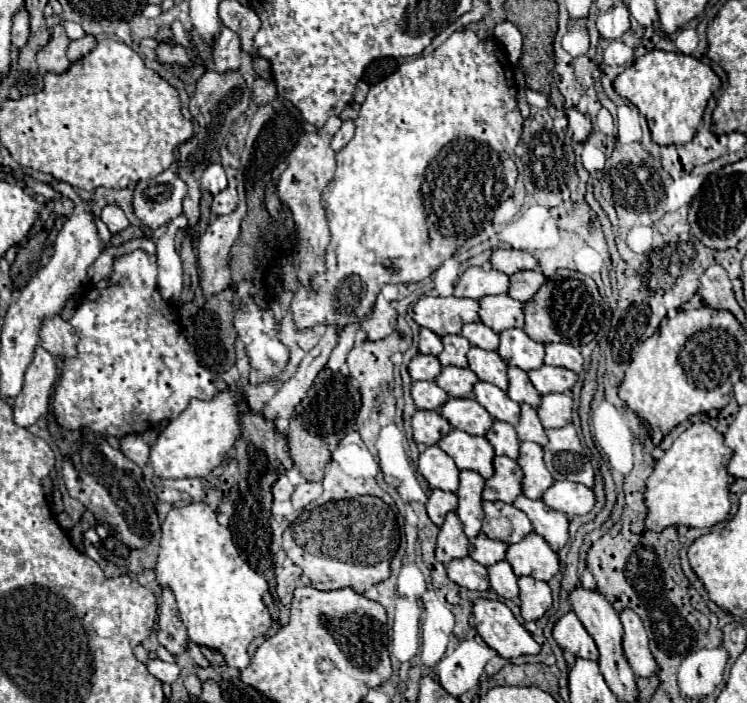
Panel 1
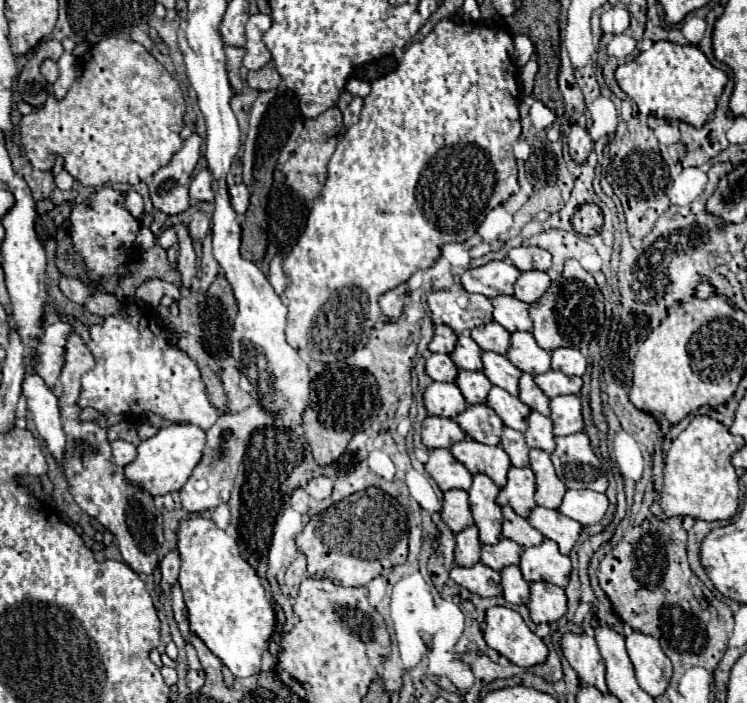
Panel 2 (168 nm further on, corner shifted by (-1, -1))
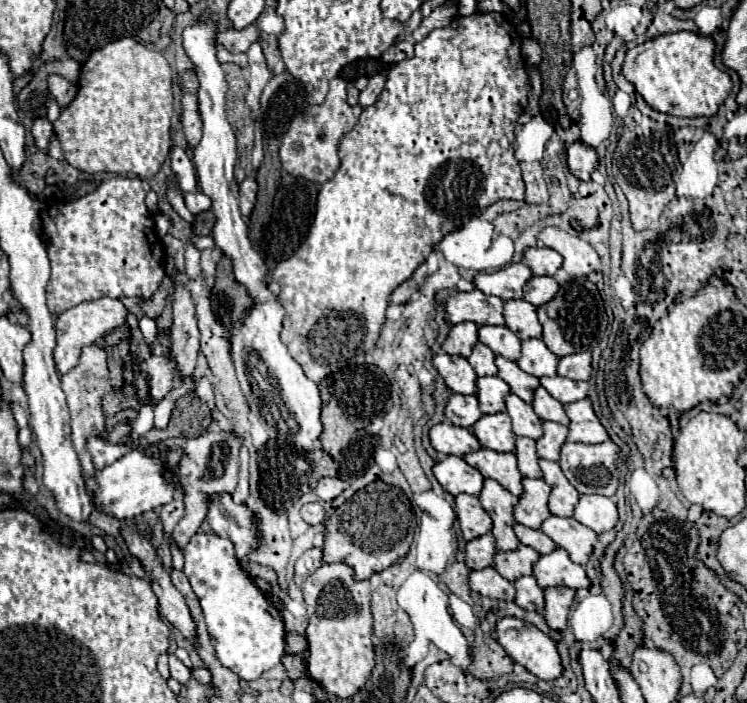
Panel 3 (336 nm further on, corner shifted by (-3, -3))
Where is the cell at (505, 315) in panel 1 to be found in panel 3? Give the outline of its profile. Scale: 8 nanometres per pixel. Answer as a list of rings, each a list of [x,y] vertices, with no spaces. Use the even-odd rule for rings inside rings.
[[[507,300],[503,318],[505,326],[517,334],[519,340],[541,338],[541,324],[537,320],[537,308],[525,300]]]

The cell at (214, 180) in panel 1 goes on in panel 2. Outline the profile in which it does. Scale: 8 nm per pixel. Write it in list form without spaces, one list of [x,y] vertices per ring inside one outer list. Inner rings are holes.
[[[201,170],[193,182],[191,182],[191,188],[189,188],[189,196],[193,200],[201,200],[201,202],[213,202],[213,190],[211,190],[211,182],[213,178],[209,176],[209,170]]]

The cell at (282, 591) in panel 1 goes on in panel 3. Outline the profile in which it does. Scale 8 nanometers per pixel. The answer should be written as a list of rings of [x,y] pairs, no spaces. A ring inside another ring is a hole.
[[[315,547],[303,553],[296,562],[294,582],[301,586],[303,582],[322,564],[322,550]]]

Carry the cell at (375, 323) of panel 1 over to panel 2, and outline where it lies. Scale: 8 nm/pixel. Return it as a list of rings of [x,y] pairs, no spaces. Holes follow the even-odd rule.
[[[399,286],[399,288],[395,288],[395,290],[385,292],[385,294],[379,298],[379,306],[381,306],[383,314],[385,314],[391,322],[401,316],[403,306],[405,306],[405,296],[407,296],[405,288]]]

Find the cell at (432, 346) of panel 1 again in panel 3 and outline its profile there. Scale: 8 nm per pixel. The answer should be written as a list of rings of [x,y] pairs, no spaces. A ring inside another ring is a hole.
[[[461,322],[451,326],[441,350],[447,354],[459,354],[459,356],[469,356],[473,344],[477,342],[477,330],[479,326],[473,322]]]

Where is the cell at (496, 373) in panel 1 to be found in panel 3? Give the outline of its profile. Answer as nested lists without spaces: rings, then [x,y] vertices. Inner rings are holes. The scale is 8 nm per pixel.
[[[497,356],[495,358],[495,366],[497,366],[497,376],[501,380],[505,380],[511,388],[513,394],[517,394],[523,402],[531,404],[533,400],[533,390],[539,386],[539,378],[523,372],[513,360],[507,360],[503,356]]]

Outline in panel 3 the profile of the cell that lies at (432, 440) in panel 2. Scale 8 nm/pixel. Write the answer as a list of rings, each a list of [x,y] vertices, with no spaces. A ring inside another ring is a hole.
[[[451,422],[435,424],[429,430],[429,440],[437,452],[453,454],[453,456],[463,456],[467,452],[475,452],[481,448],[479,440],[475,438],[475,434],[469,428],[455,426]]]

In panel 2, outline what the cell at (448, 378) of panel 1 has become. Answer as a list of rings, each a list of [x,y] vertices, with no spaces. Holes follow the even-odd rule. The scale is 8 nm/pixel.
[[[459,370],[455,384],[459,386],[467,404],[485,404],[487,394],[493,386],[483,372],[469,372],[469,370]]]

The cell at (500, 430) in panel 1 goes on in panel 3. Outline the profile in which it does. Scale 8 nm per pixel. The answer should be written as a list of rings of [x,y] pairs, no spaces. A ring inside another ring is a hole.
[[[517,436],[515,438],[515,456],[519,462],[519,470],[527,478],[541,478],[541,470],[537,466],[537,452],[535,452],[535,440]]]

